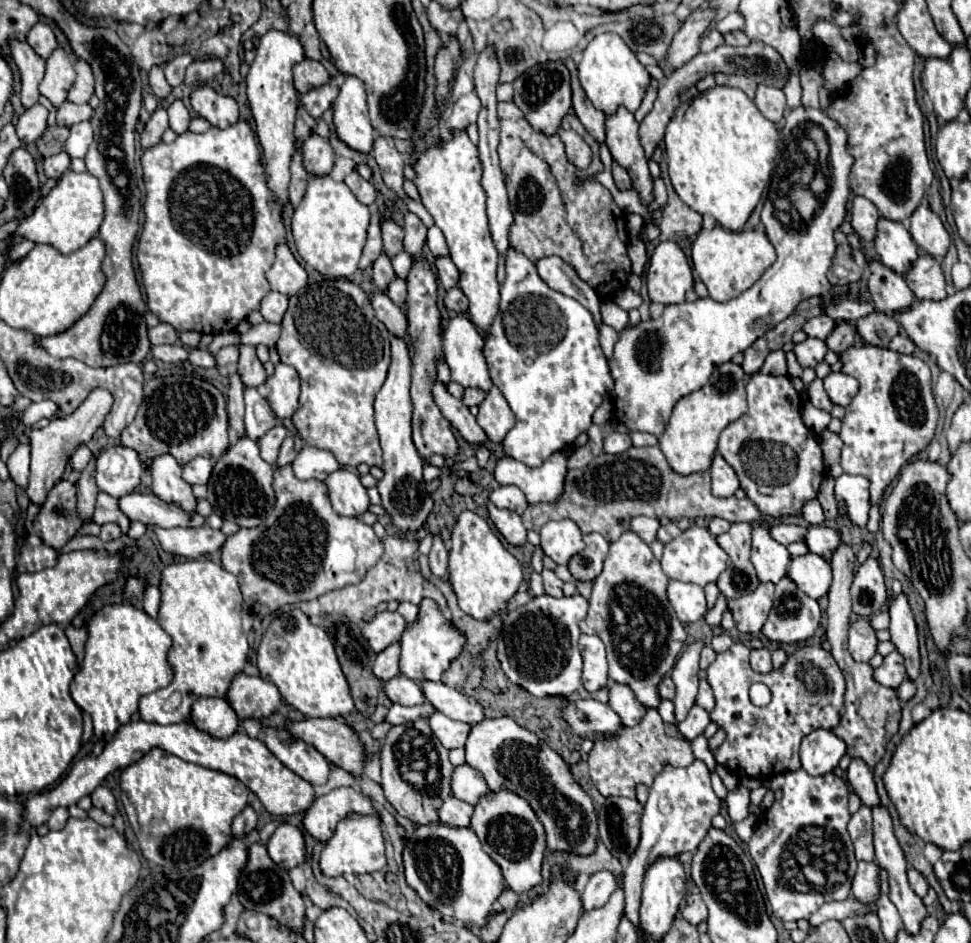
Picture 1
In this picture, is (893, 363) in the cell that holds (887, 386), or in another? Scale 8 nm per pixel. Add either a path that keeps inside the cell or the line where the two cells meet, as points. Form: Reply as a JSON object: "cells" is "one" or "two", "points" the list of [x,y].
{"cells":"one","points":[[891,375]]}

